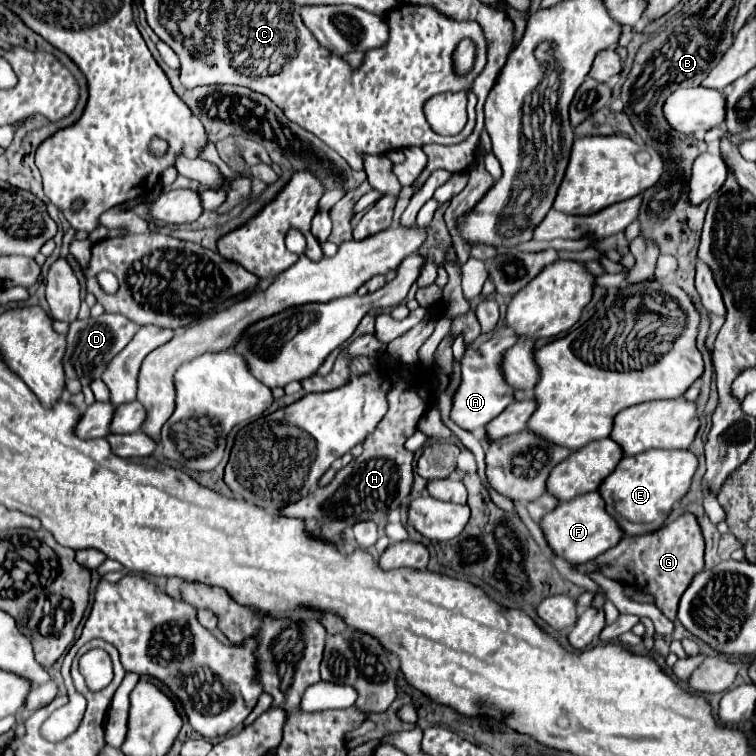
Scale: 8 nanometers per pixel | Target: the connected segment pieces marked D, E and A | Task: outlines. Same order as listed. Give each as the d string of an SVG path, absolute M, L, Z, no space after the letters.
M102 314L98 318L86 318L86 320L78 318L76 322L72 322L66 334L68 338L68 348L64 354L66 378L78 380L82 386L88 386L92 380L100 378L108 360L130 342L136 330L138 330L138 324L124 318L122 314Z
M648 450L644 454L636 454L636 456L624 456L616 470L606 476L606 480L600 484L600 496L606 502L606 512L616 518L618 526L624 530L626 536L640 536L646 532L654 532L658 530L664 520L668 518L672 506L688 492L690 488L690 480L696 472L698 460L690 450Z
M504 332L498 336L492 336L480 346L468 346L462 358L462 380L460 386L456 388L452 396L452 410L450 410L450 420L458 424L464 430L478 430L484 428L492 418L496 418L514 398L514 390L502 380L500 374L500 358L506 348L516 344L516 334Z

